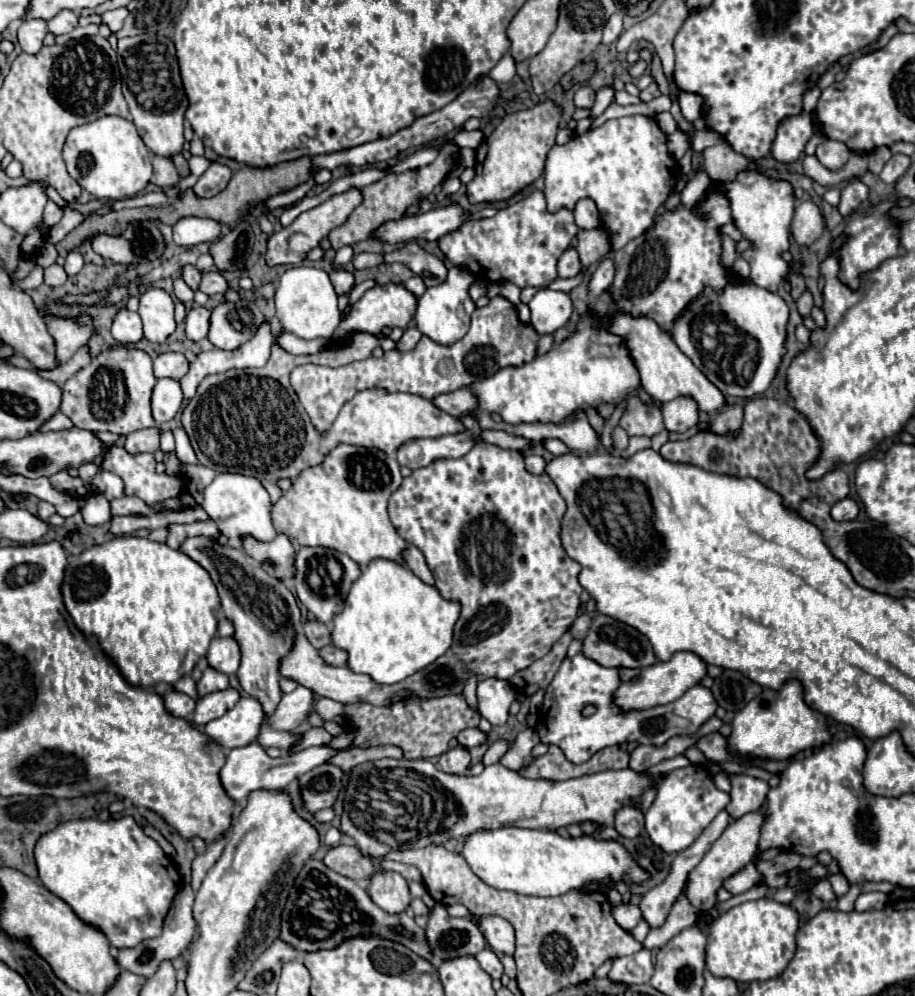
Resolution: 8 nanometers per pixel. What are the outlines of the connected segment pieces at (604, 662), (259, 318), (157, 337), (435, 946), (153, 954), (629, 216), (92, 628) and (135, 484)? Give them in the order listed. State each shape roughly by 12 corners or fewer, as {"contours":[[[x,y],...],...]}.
{"contours":[[[596,615],[582,653],[602,667],[656,663],[634,627]],[[252,301],[216,305],[208,339],[234,351],[266,323]],[[162,289],[140,297],[144,337],[164,343],[174,331],[174,301]],[[436,903],[426,925],[432,963],[474,957],[486,947],[470,919]],[[184,885],[160,937],[112,951],[118,965],[150,977],[162,959],[176,959],[196,927],[194,891]],[[644,115],[546,157],[552,213],[592,199],[618,251],[652,227],[678,165]],[[134,535],[72,557],[62,599],[128,683],[172,685],[216,585]],[[110,449],[102,469],[148,505],[176,497],[182,477],[158,475],[154,455]]]}

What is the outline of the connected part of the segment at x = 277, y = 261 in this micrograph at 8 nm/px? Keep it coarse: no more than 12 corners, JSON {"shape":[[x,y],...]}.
{"shape":[[330,197],[268,239],[266,265],[302,265],[362,201]]}

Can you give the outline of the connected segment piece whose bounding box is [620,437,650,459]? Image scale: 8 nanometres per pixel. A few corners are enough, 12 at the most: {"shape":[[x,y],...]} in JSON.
{"shape":[[632,437],[628,449],[620,457],[628,459],[634,453],[648,449],[648,437]]}

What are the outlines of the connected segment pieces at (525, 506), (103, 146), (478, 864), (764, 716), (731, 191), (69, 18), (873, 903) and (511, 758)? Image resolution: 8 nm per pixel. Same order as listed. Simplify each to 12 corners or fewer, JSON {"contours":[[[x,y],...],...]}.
{"contours":[[[488,443],[390,497],[452,651],[482,677],[542,659],[580,607],[566,501]],[[100,117],[64,145],[96,199],[134,197],[152,177],[134,123]],[[480,829],[462,857],[486,885],[554,897],[650,875],[614,841]],[[802,685],[764,689],[732,721],[728,749],[790,759],[830,743]],[[754,171],[720,189],[754,245],[750,279],[776,293],[794,215],[792,185]],[[60,11],[48,21],[48,31],[66,35],[78,25],[74,11]],[[862,893],[856,911],[882,909],[888,901],[884,893]],[[534,729],[518,733],[500,759],[520,771],[534,761],[532,749],[540,743]]]}

